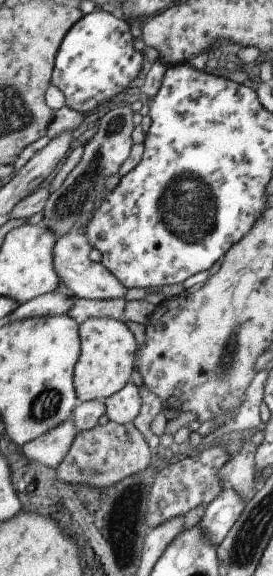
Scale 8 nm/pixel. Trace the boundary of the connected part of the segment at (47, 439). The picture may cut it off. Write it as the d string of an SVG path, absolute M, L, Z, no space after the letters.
M71 418L65 419L47 433L27 441L22 447L22 453L29 461L37 461L49 469L55 469L68 453L71 441L79 431Z

